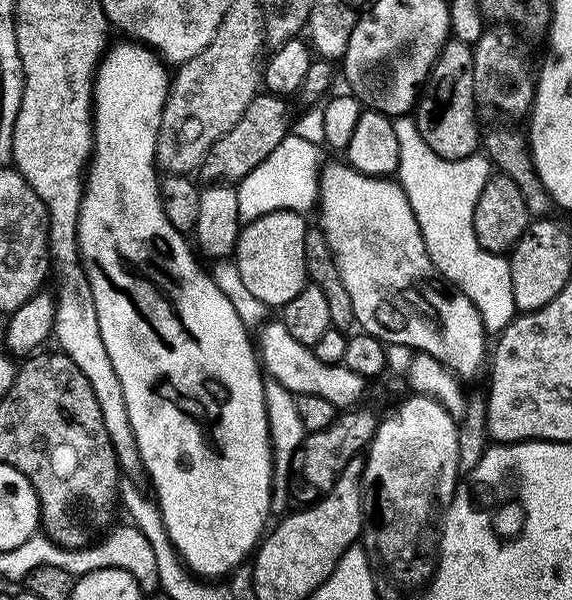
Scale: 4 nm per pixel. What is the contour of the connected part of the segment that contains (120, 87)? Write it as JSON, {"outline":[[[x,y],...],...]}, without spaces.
{"outline":[[[134,41],[119,42],[123,43],[117,44],[116,47],[114,44],[114,46],[104,54],[103,58],[100,59],[99,68],[95,70],[95,81],[93,84],[93,150],[85,172],[83,200],[81,201],[81,209],[79,210],[79,257],[83,267],[87,270],[87,280],[93,289],[93,301],[97,305],[97,325],[101,329],[101,341],[105,341],[105,353],[109,353],[109,361],[113,361],[113,369],[116,370],[117,377],[120,378],[121,389],[124,390],[125,395],[125,407],[128,409],[129,423],[132,425],[133,437],[136,438],[137,449],[140,451],[142,470],[145,472],[145,475],[148,475],[148,477],[151,478],[151,487],[155,490],[153,499],[158,506],[159,516],[163,519],[163,525],[169,533],[169,541],[174,545],[175,550],[179,552],[179,558],[183,560],[188,571],[194,573],[196,576],[202,577],[204,580],[215,581],[220,577],[230,576],[231,572],[235,571],[238,567],[244,566],[244,564],[248,562],[249,556],[258,548],[265,534],[265,528],[268,526],[267,514],[271,511],[271,487],[273,488],[273,480],[275,477],[275,460],[271,449],[271,434],[269,433],[267,406],[265,405],[265,389],[263,388],[265,375],[261,370],[260,360],[257,358],[256,344],[253,342],[252,336],[251,339],[247,336],[247,334],[249,334],[247,324],[241,321],[241,317],[237,317],[237,309],[233,309],[233,304],[229,302],[229,297],[225,297],[225,293],[221,293],[221,289],[217,289],[215,280],[211,277],[210,270],[204,269],[204,271],[202,271],[202,269],[199,268],[199,263],[195,260],[196,252],[193,250],[188,236],[182,231],[173,229],[173,225],[169,225],[169,221],[165,217],[165,209],[159,200],[160,180],[158,178],[155,179],[155,171],[157,172],[155,146],[157,145],[159,122],[163,116],[163,109],[167,106],[167,88],[169,86],[168,68],[164,66],[156,57],[155,53],[148,48]]]}

